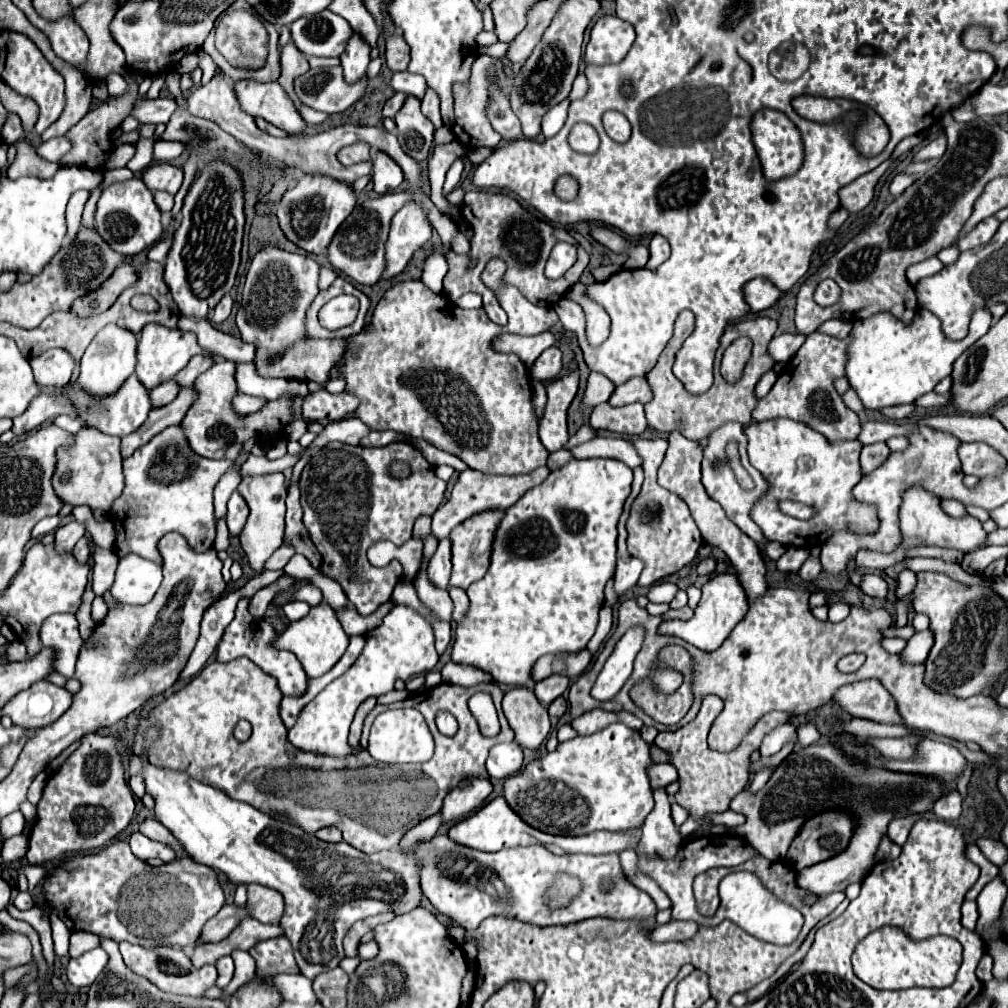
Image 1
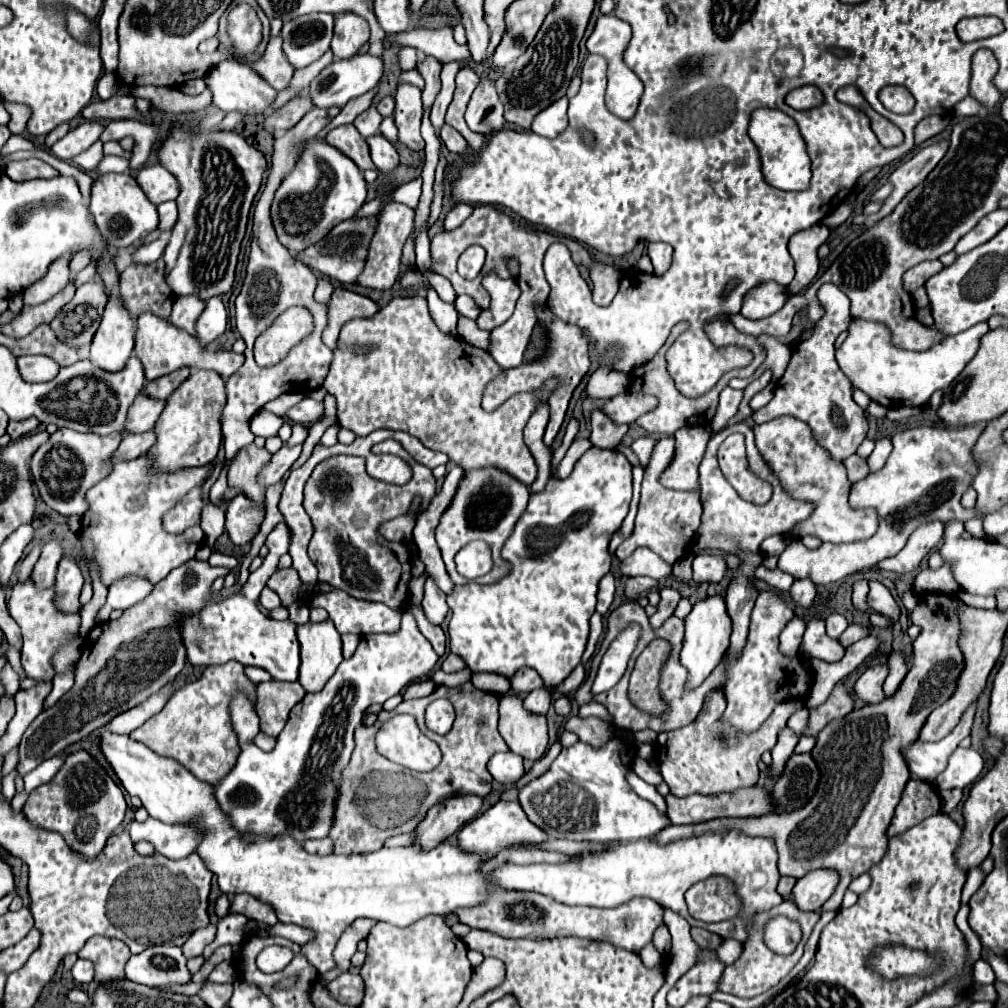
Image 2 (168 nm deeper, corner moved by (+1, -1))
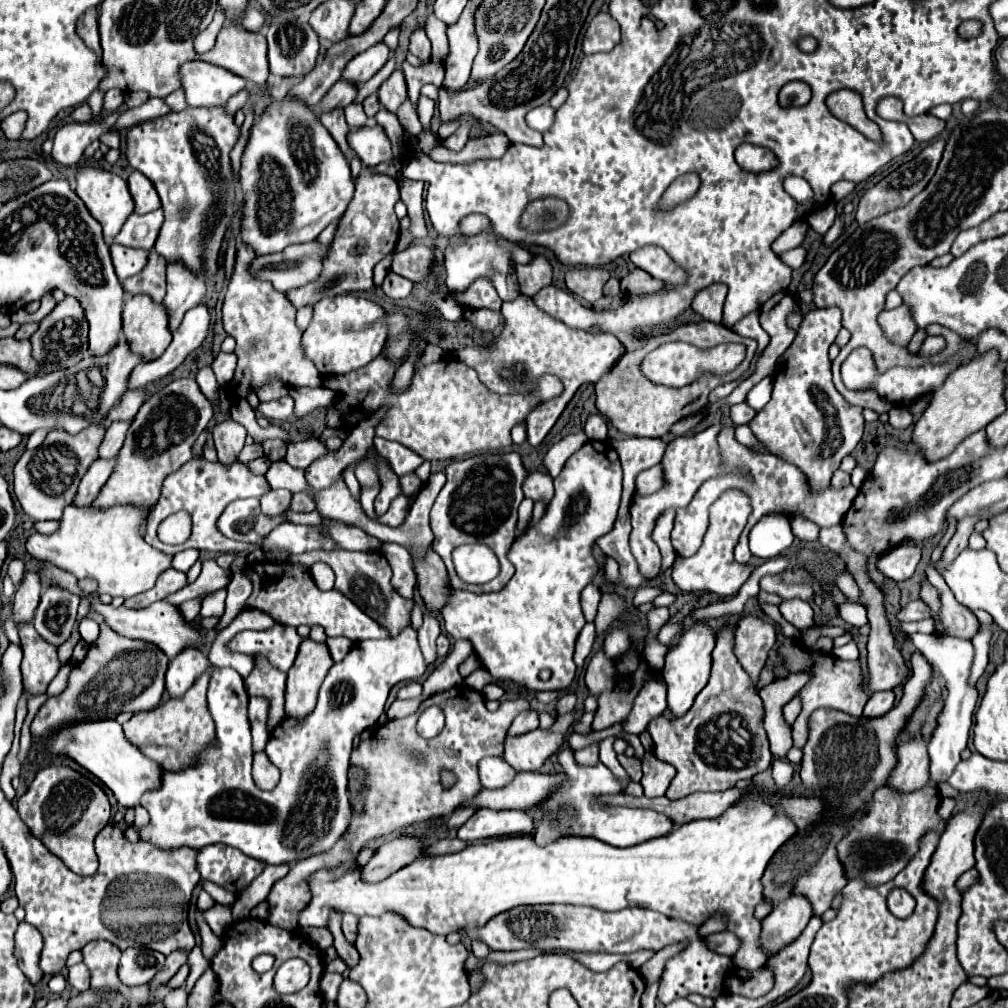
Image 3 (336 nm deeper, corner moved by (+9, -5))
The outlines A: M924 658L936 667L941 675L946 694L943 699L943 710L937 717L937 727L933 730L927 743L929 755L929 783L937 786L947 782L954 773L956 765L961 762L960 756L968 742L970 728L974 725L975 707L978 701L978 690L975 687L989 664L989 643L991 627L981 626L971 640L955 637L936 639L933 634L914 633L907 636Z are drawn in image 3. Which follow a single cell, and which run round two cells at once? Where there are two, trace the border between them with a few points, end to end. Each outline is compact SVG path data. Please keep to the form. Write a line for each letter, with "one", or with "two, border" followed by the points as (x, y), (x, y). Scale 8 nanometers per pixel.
A: two, border (971, 641), (974, 647), (974, 657), (968, 681), (974, 687)

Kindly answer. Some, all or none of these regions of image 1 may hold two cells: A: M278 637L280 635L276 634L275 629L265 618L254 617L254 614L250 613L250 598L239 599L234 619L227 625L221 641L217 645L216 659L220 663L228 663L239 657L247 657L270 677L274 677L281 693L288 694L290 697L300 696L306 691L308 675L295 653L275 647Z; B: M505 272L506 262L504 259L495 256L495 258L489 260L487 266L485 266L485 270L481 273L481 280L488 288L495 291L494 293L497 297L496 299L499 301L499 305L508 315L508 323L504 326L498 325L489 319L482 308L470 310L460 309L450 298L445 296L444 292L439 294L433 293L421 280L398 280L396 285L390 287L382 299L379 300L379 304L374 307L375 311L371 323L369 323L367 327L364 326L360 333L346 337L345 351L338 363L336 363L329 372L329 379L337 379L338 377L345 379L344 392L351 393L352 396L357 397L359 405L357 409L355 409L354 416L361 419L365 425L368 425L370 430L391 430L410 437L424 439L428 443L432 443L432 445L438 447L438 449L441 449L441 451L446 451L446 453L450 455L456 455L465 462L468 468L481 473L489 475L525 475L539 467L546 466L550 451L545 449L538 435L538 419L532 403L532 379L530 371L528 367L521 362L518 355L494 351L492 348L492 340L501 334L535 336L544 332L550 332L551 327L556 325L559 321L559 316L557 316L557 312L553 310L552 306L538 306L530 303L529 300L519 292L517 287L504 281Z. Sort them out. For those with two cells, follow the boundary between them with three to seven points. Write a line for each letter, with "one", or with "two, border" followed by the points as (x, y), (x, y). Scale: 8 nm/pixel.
A: one
B: one

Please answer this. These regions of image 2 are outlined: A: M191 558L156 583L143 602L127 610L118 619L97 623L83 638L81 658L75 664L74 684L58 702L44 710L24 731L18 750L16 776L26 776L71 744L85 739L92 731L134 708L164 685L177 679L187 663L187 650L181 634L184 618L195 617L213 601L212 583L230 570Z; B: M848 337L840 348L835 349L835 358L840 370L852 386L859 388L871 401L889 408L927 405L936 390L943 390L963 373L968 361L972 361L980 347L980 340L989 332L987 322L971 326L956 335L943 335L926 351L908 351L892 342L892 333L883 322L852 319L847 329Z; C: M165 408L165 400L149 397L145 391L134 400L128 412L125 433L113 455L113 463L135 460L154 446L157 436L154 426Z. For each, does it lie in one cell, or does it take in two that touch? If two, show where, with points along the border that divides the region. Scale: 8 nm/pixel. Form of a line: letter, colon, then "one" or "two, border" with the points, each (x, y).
A: one
B: one
C: two, border (152, 429), (147, 429), (143, 432), (125, 432)

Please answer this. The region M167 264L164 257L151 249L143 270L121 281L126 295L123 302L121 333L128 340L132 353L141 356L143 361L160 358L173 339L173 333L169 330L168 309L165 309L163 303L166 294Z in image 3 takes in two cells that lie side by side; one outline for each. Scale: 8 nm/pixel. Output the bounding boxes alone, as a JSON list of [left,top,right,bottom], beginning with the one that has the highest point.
[[121,249,167,303],[121,294,173,361]]

